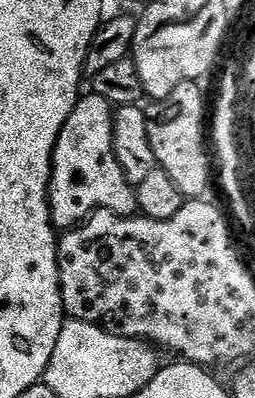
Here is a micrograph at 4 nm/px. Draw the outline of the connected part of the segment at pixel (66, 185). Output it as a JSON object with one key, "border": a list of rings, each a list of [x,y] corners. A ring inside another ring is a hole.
{"border":[[[89,92],[77,100],[58,135],[52,152],[52,183],[48,186],[48,210],[52,212],[52,223],[57,230],[75,229],[87,219],[89,213],[98,209],[109,209],[123,217],[133,216],[137,212],[135,188],[126,175],[122,175],[122,167],[118,167],[118,159],[114,155],[113,112],[114,107],[109,101]]]}

